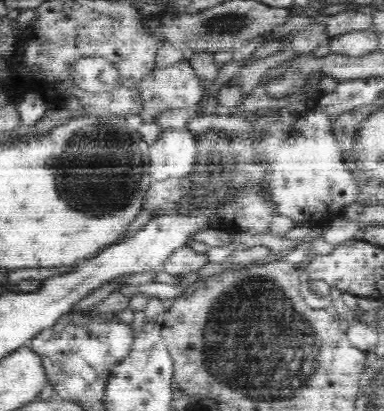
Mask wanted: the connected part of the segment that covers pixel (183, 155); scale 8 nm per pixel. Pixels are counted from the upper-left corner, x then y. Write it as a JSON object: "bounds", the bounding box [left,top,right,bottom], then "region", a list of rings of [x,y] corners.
{"bounds":[149,129,197,181],"region":[[[187,129],[163,130],[149,146],[149,170],[154,181],[186,178],[197,161],[197,138]]]}

